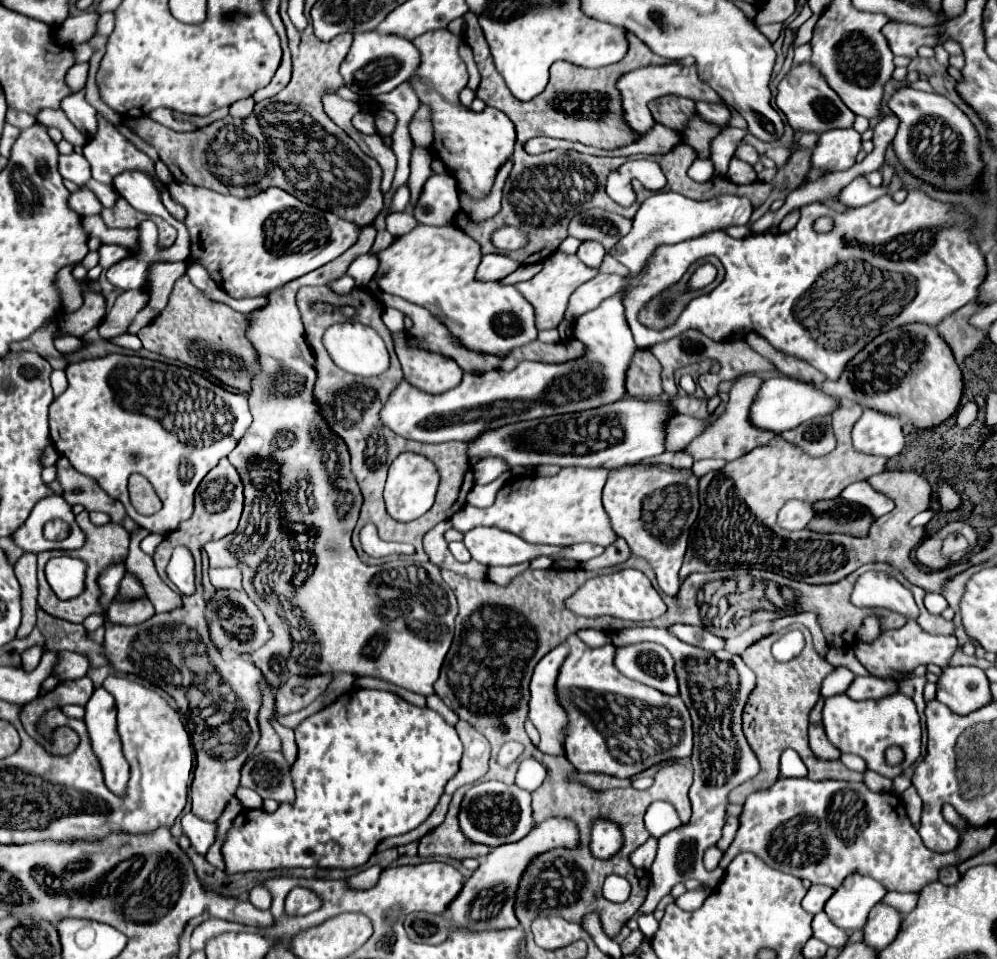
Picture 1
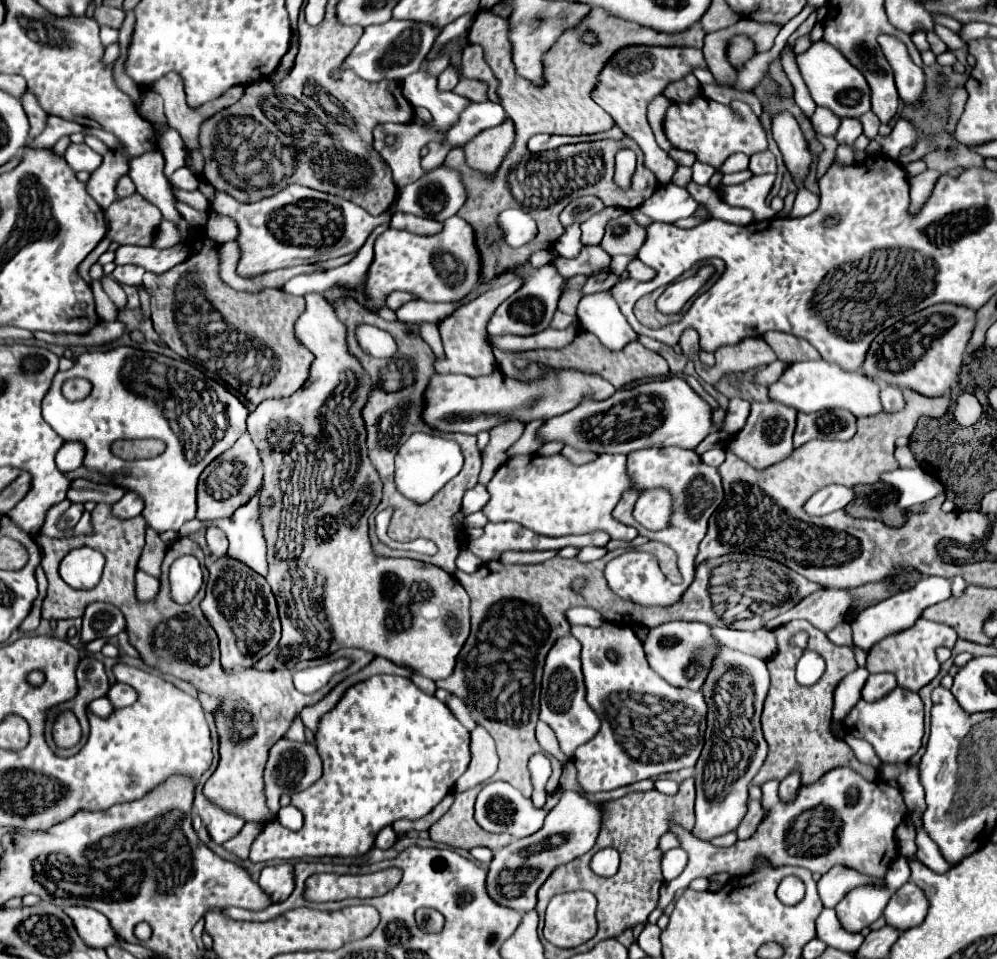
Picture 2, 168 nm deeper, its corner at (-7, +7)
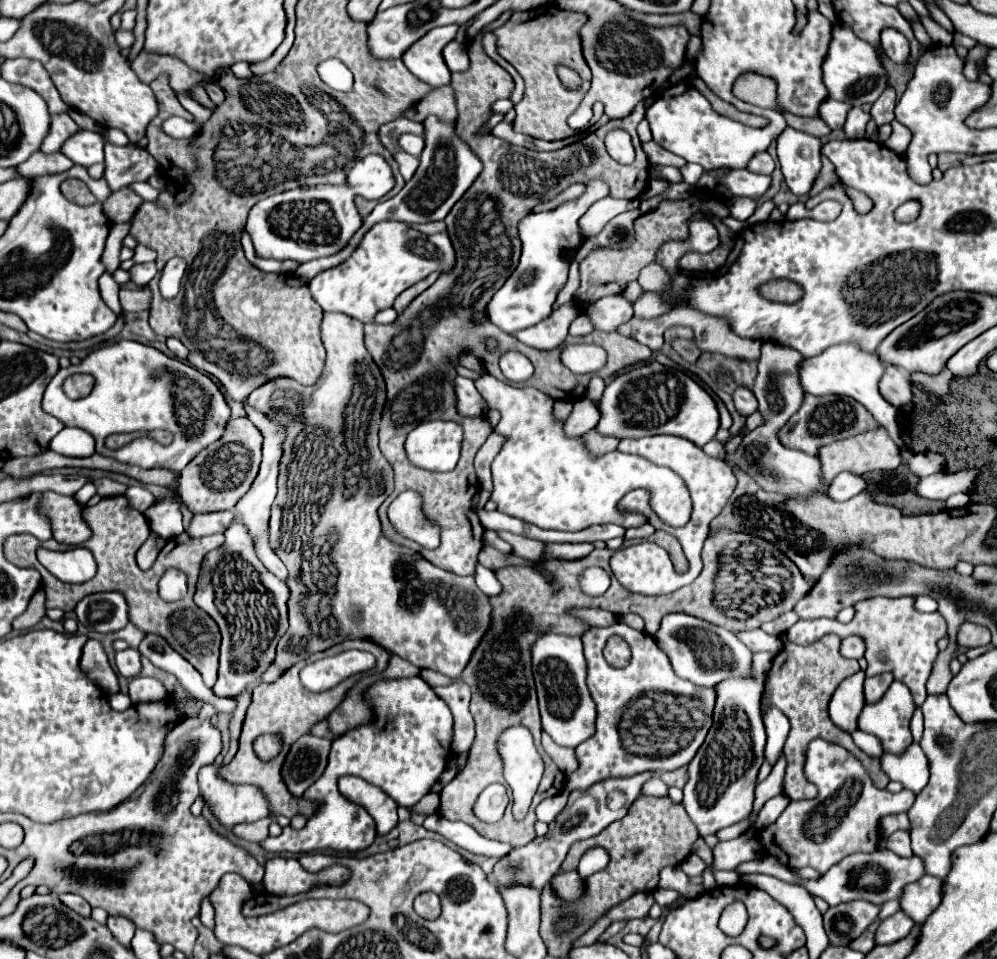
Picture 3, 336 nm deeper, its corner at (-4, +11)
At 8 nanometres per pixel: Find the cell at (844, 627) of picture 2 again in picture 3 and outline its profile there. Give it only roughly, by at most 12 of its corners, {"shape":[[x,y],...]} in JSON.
{"shape":[[914,596],[854,604],[852,622],[798,620],[786,640],[860,636],[866,676],[890,672],[914,704],[946,632]]}

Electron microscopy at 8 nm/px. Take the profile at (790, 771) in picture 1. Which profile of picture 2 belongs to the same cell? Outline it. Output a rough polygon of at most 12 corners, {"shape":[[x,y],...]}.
{"shape":[[799,770],[789,772],[779,786],[781,800],[793,800],[801,784]]}

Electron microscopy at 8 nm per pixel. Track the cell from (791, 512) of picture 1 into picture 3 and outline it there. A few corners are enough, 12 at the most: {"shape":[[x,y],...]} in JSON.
{"shape":[[852,472],[832,480],[828,496],[842,502],[866,490],[866,480]]}

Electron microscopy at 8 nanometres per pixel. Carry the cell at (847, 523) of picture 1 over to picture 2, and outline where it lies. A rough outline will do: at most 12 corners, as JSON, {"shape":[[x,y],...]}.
{"shape":[[895,488],[857,490],[845,512],[875,518],[889,528],[903,524]]}

